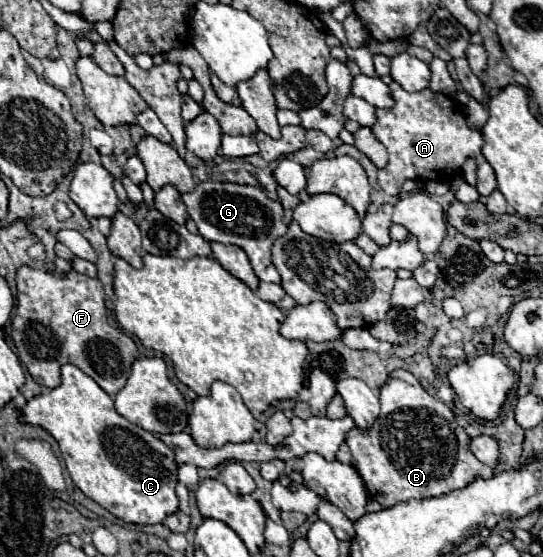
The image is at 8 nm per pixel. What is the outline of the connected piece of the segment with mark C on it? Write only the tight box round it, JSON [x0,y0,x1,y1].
[20,365,178,523]

